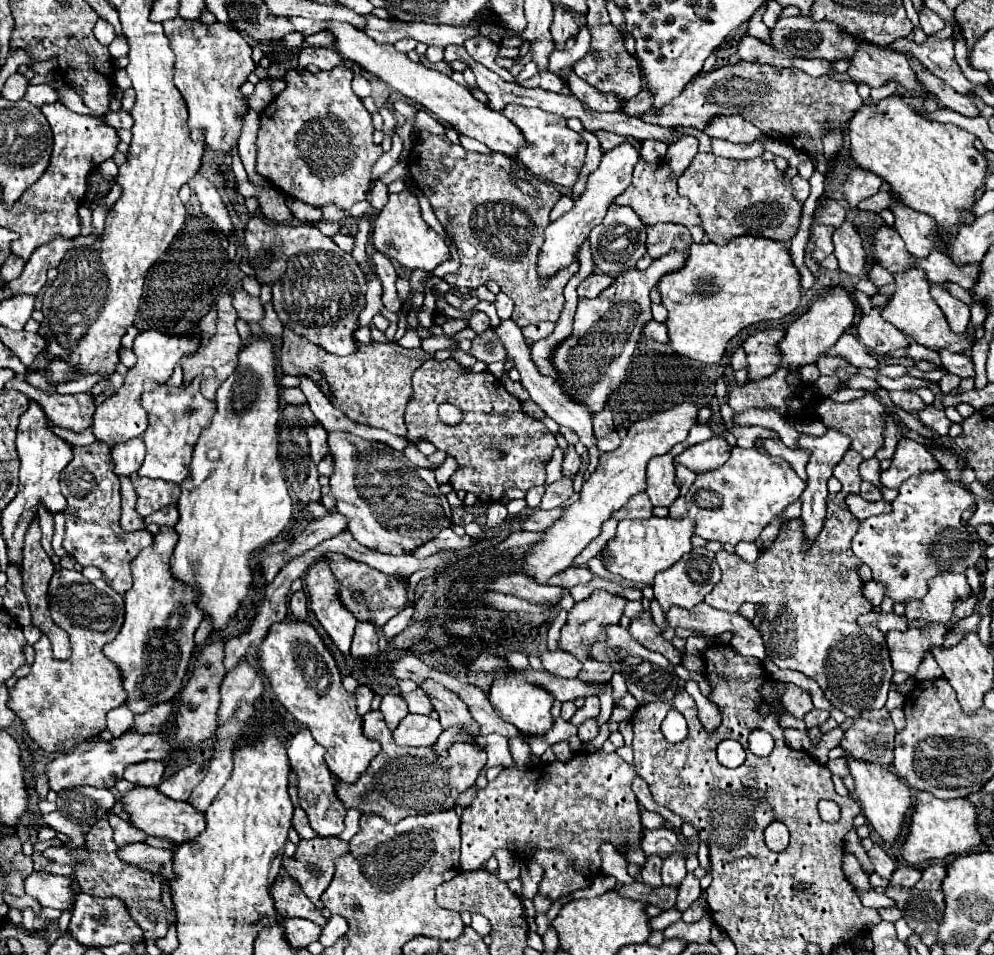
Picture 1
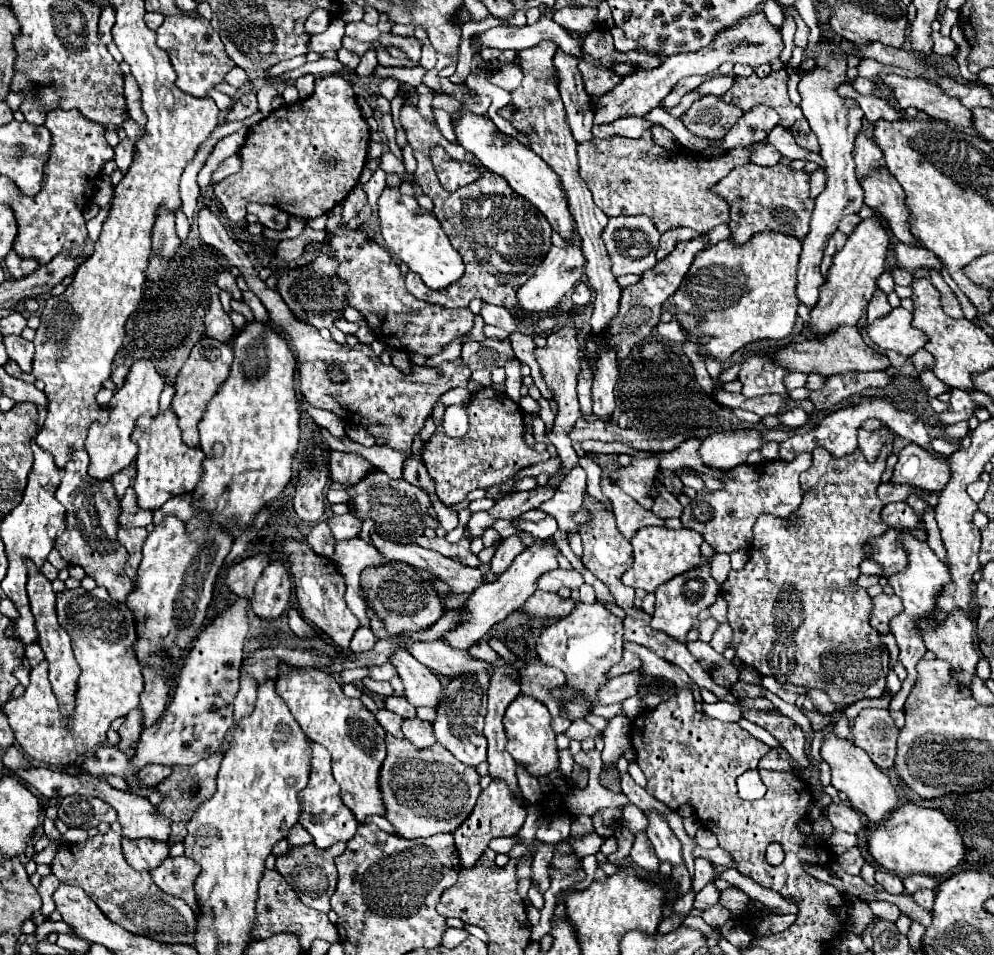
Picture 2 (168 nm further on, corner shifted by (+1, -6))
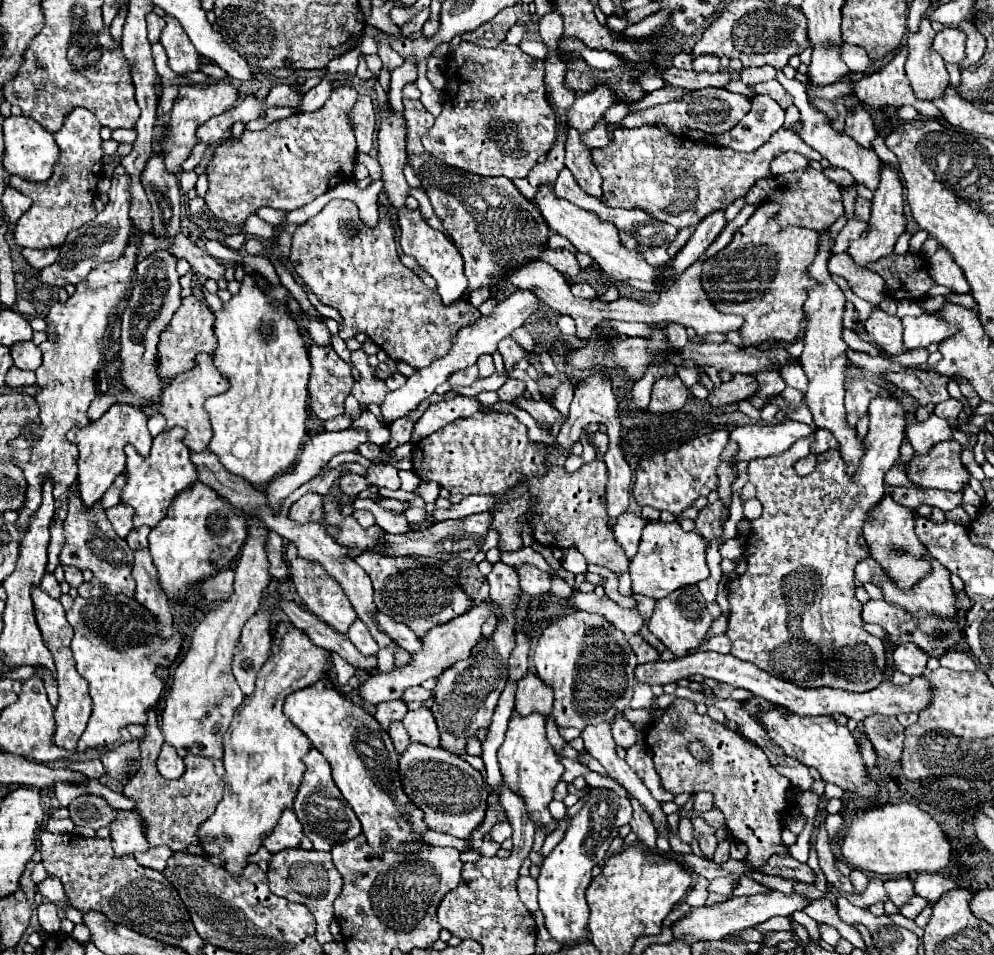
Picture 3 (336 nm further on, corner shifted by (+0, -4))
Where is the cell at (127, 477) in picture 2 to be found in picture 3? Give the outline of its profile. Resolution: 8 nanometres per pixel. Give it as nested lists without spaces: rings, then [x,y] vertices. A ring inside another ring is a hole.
[[[122,475],[122,477],[118,477],[118,479],[114,481],[114,485],[102,495],[100,503],[102,503],[104,509],[110,509],[110,507],[114,507],[114,505],[120,503],[120,493],[122,493],[122,487],[124,487],[124,485],[126,485],[126,477]]]

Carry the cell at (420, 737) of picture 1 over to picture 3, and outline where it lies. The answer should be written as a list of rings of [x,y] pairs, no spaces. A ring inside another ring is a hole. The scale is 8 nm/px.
[[[420,707],[416,711],[408,711],[402,719],[402,725],[406,727],[410,741],[422,743],[428,747],[440,747],[440,731],[436,725],[436,719],[428,707]]]

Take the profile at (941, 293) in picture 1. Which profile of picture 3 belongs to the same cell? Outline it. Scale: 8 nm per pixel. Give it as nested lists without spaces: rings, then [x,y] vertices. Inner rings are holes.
[[[938,247],[938,251],[930,257],[930,277],[938,285],[946,285],[946,287],[954,289],[956,293],[970,291],[970,285],[966,283],[962,269],[958,267],[958,263],[950,255],[950,251],[946,251],[944,247]]]

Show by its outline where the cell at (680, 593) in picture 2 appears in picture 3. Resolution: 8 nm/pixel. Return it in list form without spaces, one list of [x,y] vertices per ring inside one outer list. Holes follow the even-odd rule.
[[[688,585],[686,589],[676,589],[674,593],[670,593],[670,597],[656,601],[654,615],[648,619],[648,629],[666,649],[674,653],[674,657],[686,657],[690,649],[696,649],[702,645],[712,623],[714,623],[714,617],[706,609],[706,599],[702,597],[696,585]]]

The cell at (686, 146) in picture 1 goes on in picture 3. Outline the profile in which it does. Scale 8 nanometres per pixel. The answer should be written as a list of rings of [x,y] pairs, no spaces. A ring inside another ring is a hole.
[[[702,89],[698,93],[686,93],[684,97],[672,101],[672,103],[630,113],[618,125],[620,127],[638,127],[644,123],[658,123],[660,121],[660,123],[666,123],[668,129],[674,131],[676,135],[682,135],[682,131],[688,127],[714,135],[714,133],[726,133],[732,127],[736,127],[748,111],[750,111],[750,101],[744,95],[736,95],[736,93],[730,93],[726,89]]]

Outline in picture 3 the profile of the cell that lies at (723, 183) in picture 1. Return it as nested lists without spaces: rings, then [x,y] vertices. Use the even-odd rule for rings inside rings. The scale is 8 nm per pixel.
[[[806,169],[806,173],[786,173],[780,177],[766,177],[758,181],[758,185],[750,189],[750,193],[746,193],[748,205],[762,205],[768,201],[776,201],[780,205],[780,213],[776,217],[780,225],[806,225],[816,229],[818,233],[830,229],[844,215],[840,187],[816,169]]]

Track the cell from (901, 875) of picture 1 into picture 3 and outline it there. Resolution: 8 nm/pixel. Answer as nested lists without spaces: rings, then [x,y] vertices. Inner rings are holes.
[[[924,873],[924,875],[918,875],[918,879],[914,881],[914,889],[916,889],[916,895],[928,899],[930,903],[936,903],[944,893],[958,889],[958,885],[952,879],[942,877],[938,873]]]

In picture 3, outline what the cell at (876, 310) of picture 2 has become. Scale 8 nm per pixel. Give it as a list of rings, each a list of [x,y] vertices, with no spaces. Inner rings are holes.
[[[874,307],[870,319],[866,321],[866,331],[870,339],[890,357],[908,351],[902,343],[902,321],[898,317],[890,317],[880,307]]]

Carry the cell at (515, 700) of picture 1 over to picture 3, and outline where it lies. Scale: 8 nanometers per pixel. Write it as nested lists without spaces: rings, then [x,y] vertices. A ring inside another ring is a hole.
[[[514,713],[508,723],[506,739],[498,749],[498,763],[500,763],[504,785],[524,799],[532,823],[536,827],[542,827],[546,833],[556,831],[558,821],[550,815],[548,803],[552,801],[554,789],[564,773],[564,767],[546,739],[546,717],[540,713],[532,713],[530,717],[518,717]]]

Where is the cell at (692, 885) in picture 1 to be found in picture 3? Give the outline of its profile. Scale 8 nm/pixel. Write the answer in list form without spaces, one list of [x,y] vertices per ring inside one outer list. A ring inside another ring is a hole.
[[[702,835],[702,837],[698,839],[698,845],[700,845],[704,857],[706,857],[706,859],[712,859],[712,855],[714,855],[714,851],[716,851],[716,837],[714,837],[714,835]]]

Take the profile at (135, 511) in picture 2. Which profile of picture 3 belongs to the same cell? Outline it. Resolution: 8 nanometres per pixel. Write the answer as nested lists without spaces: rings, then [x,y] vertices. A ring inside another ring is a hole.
[[[116,505],[112,509],[106,509],[106,517],[112,523],[114,531],[118,533],[118,537],[126,539],[126,535],[130,533],[130,509],[126,509],[126,505]]]

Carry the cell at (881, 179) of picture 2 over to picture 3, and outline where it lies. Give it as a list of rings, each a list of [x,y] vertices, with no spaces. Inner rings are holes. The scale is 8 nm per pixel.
[[[778,71],[778,81],[782,83],[782,87],[794,97],[794,105],[800,109],[800,115],[802,115],[802,129],[798,131],[798,137],[808,145],[812,147],[814,151],[818,151],[824,159],[828,159],[834,167],[842,167],[846,171],[850,171],[854,175],[854,179],[862,185],[866,185],[868,189],[876,189],[878,187],[878,175],[880,175],[880,165],[882,161],[878,159],[878,155],[872,151],[872,149],[862,149],[860,145],[856,145],[854,141],[850,141],[850,137],[846,137],[846,133],[842,131],[836,131],[832,129],[830,125],[830,119],[822,113],[818,113],[814,107],[808,105],[806,101],[806,87],[802,83],[798,83],[796,79],[786,79],[782,71]]]

